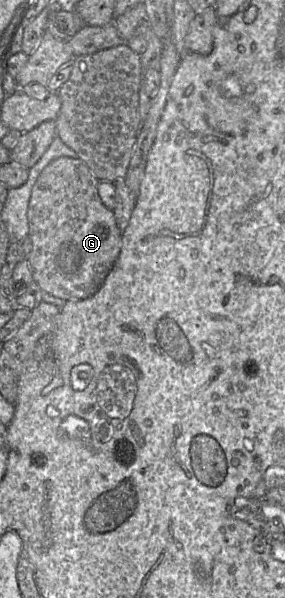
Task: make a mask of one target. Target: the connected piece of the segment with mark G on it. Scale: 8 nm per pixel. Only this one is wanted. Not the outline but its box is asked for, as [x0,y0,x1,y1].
[28,156,121,301]

